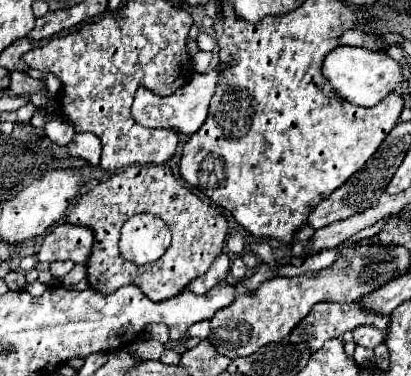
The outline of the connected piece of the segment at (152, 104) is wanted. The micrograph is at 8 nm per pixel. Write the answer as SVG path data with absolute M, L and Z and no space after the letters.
M217 66L213 72L205 72L205 74L193 74L191 80L181 86L175 94L161 98L157 94L153 94L151 90L145 90L143 86L137 88L137 94L133 98L133 106L131 106L131 116L135 122L139 122L141 126L147 128L175 128L187 136L191 136L193 132L197 132L203 122L207 120L207 112L209 112L209 102L213 96L213 90L217 86L217 82L225 76L225 66Z

